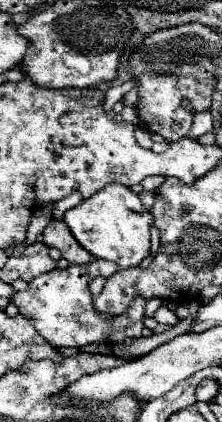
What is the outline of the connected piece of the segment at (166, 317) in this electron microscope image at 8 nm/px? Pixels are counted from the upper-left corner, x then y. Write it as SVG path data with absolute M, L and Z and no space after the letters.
M160 307L156 313L154 313L154 319L162 325L176 325L178 323L178 317L174 311L170 311L168 307Z

